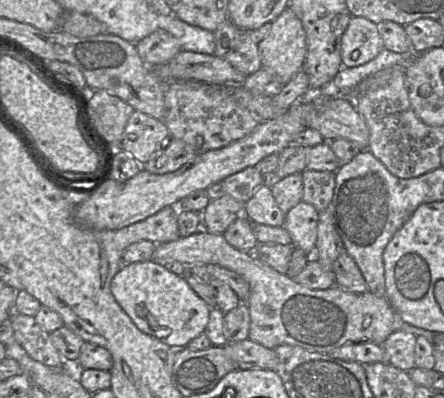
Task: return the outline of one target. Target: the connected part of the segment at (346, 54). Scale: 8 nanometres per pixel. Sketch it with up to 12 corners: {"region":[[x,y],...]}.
{"region":[[352,16],[342,62],[358,67],[384,49],[377,24]]}

